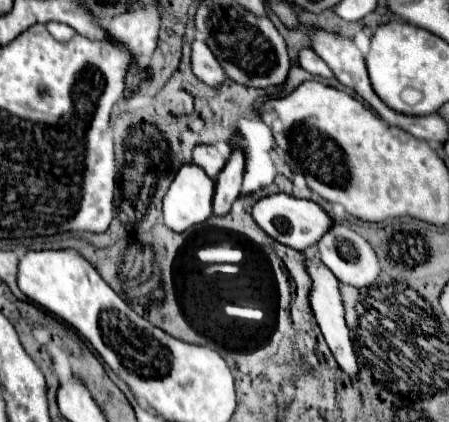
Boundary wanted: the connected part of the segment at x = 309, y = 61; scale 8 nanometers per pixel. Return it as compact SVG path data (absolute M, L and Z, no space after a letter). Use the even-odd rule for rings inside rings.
M302 48L300 52L298 52L298 64L304 68L304 70L308 70L308 72L312 72L312 74L318 74L318 76L324 76L324 78L332 78L332 70L324 64L324 60L320 60L310 48Z

